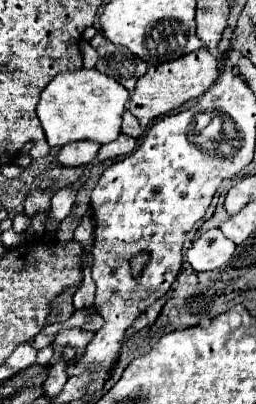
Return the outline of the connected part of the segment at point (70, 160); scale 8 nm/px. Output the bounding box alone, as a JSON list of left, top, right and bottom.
[57,141,101,167]

